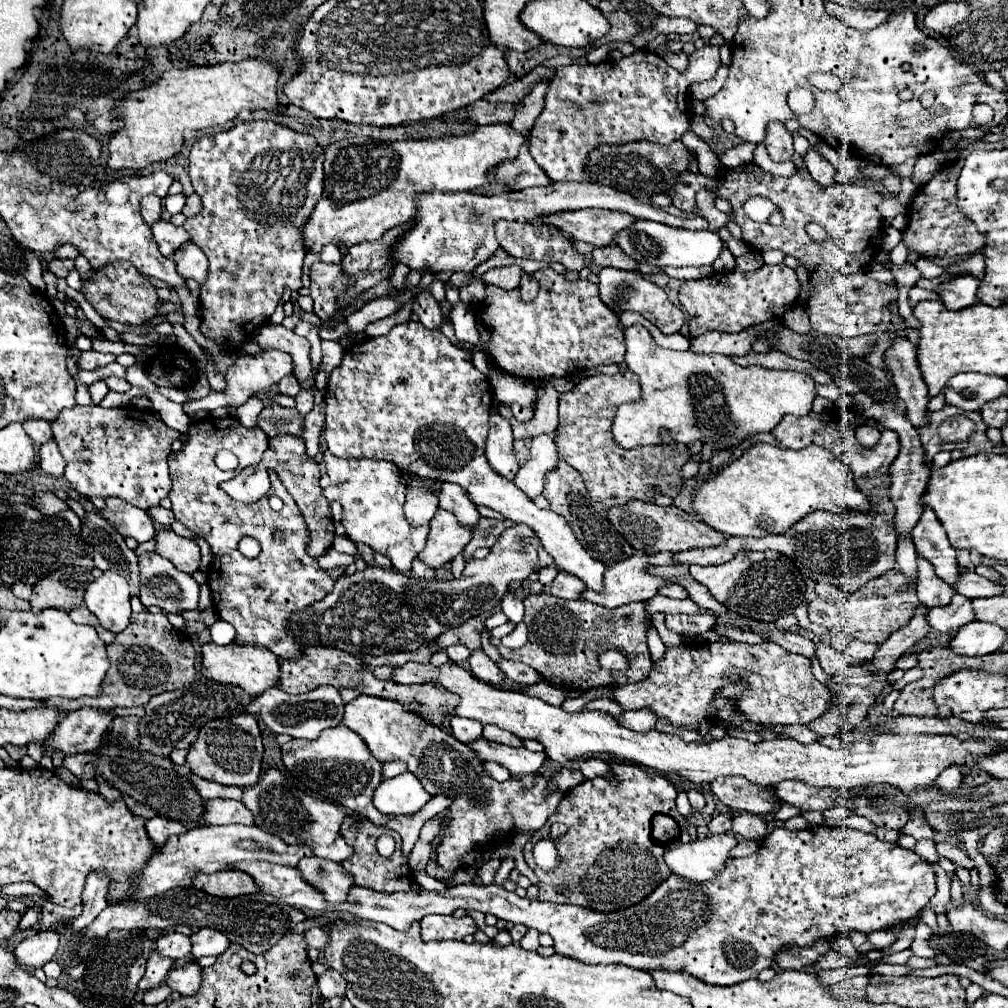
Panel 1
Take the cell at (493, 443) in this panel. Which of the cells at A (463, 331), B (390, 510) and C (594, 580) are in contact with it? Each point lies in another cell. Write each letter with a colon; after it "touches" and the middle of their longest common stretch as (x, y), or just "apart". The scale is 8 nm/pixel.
A: apart
B: apart
C: touches (487, 458)

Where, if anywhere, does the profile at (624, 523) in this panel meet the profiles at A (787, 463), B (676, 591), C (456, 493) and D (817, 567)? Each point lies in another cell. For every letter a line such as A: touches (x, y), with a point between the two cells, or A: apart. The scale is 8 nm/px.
A: touches (709, 526)
B: apart
C: apart
D: touches (701, 547)

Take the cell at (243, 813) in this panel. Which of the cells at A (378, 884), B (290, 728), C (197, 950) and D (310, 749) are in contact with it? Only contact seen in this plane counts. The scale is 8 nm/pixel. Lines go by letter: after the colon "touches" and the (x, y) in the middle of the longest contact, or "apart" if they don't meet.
A: apart
B: apart
C: apart
D: apart

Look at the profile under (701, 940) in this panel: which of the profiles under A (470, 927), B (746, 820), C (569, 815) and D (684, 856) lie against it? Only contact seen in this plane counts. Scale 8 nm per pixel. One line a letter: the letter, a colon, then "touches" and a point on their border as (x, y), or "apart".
A: touches (435, 914)
B: touches (765, 840)
C: touches (604, 911)
D: touches (701, 881)

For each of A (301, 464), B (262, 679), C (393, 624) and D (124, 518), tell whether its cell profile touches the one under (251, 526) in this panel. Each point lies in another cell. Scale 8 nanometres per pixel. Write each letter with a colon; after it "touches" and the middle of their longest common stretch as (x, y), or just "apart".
A: touches (299, 511)
B: touches (258, 645)
C: touches (302, 609)
D: apart

